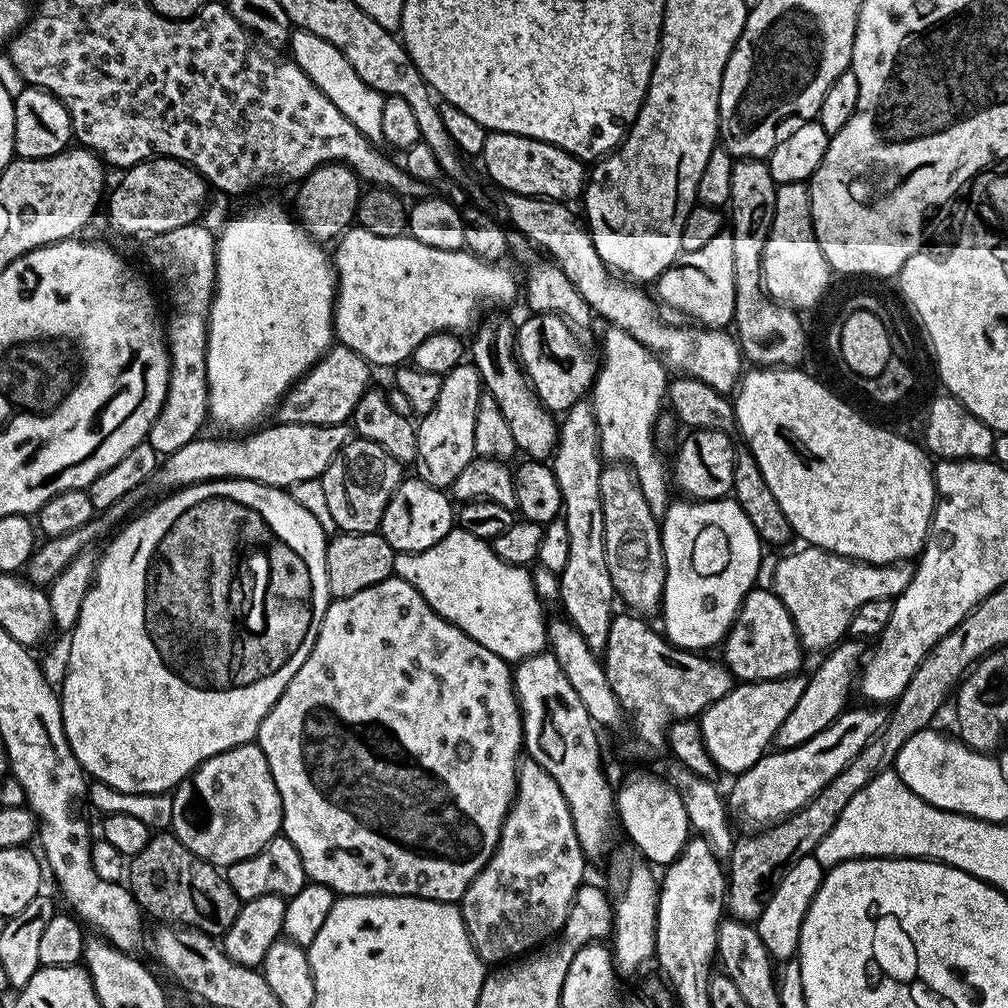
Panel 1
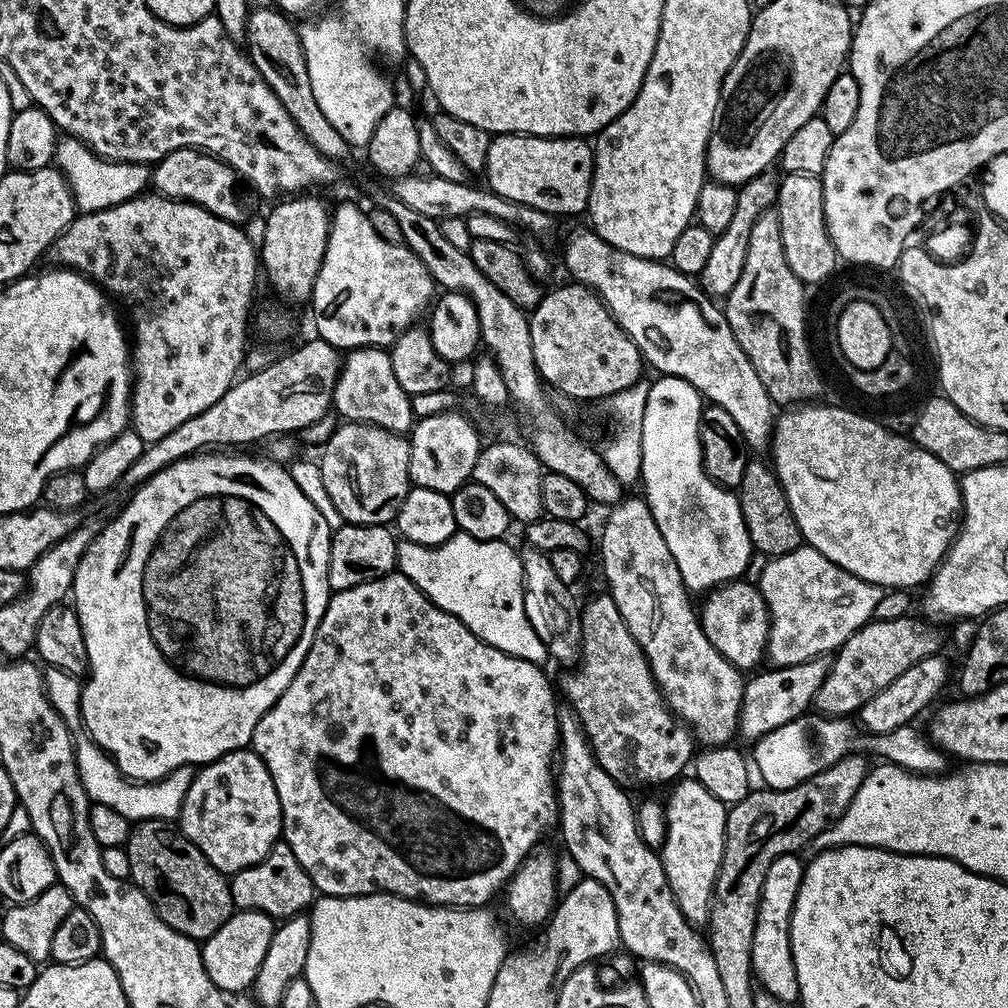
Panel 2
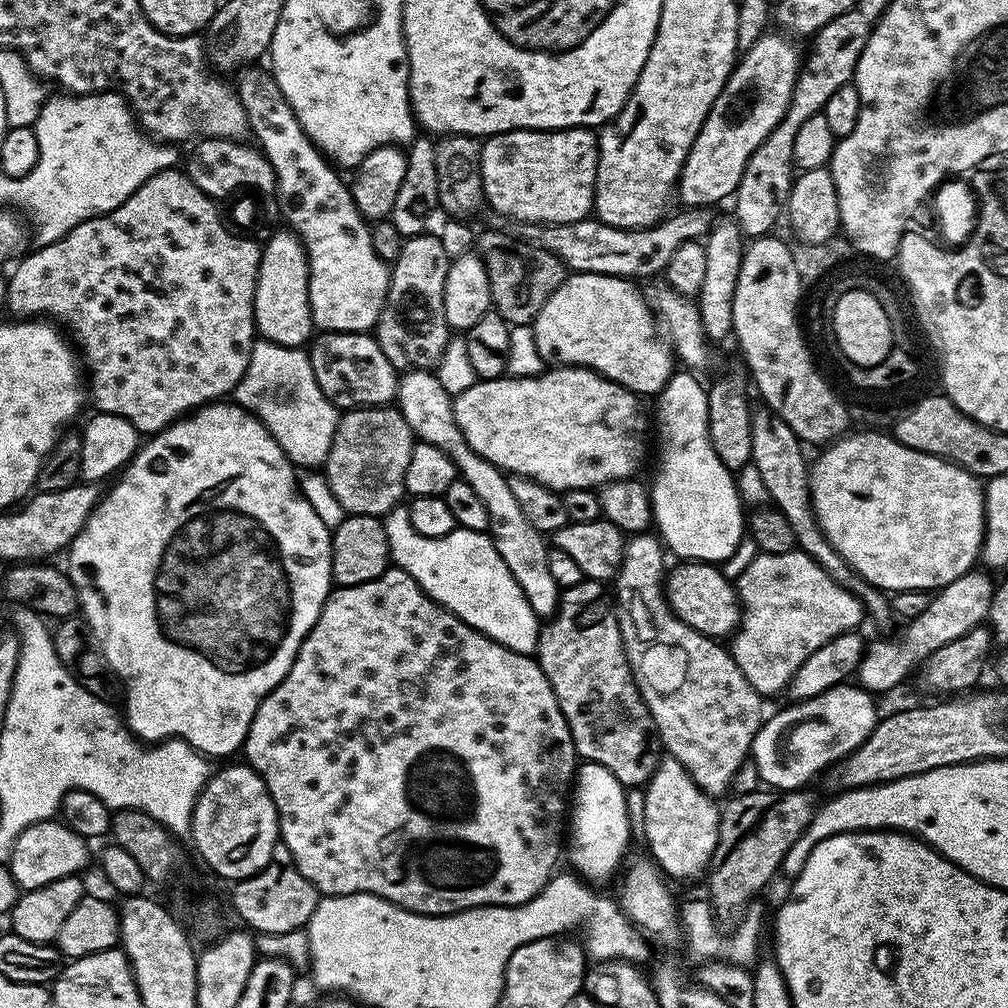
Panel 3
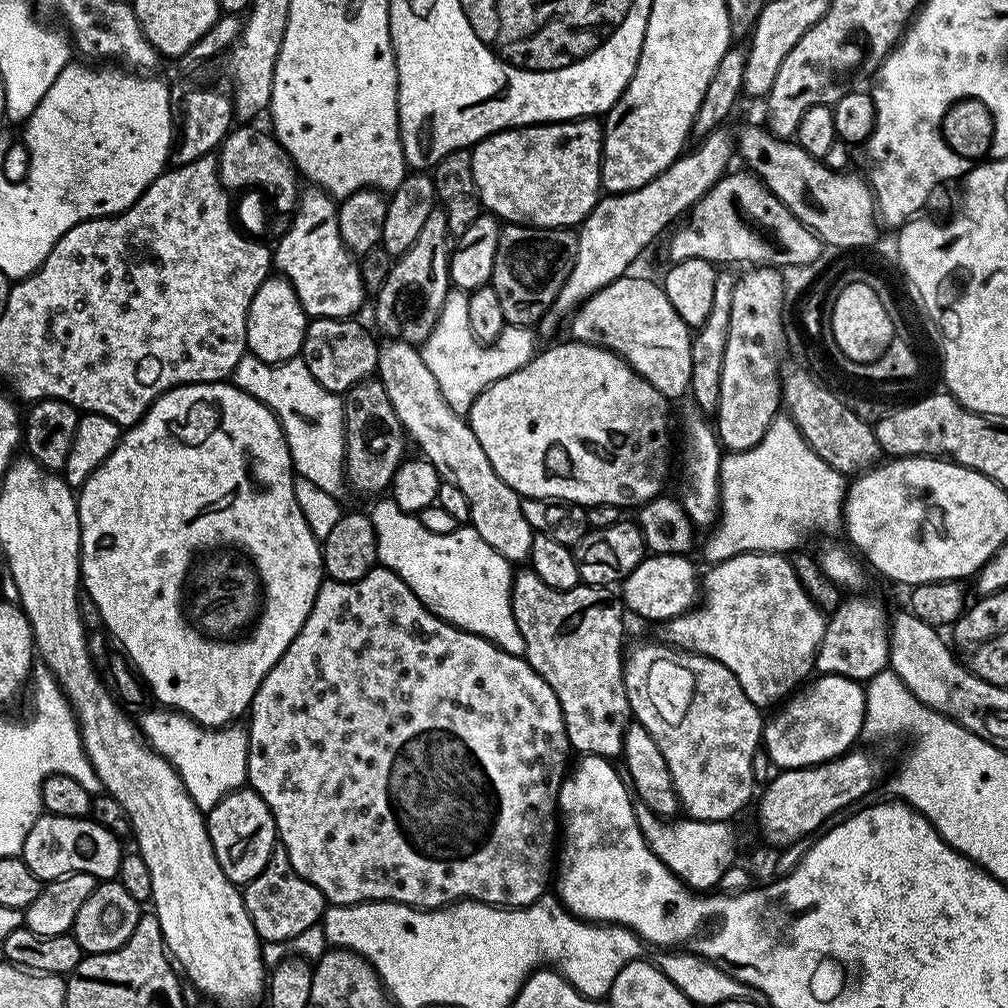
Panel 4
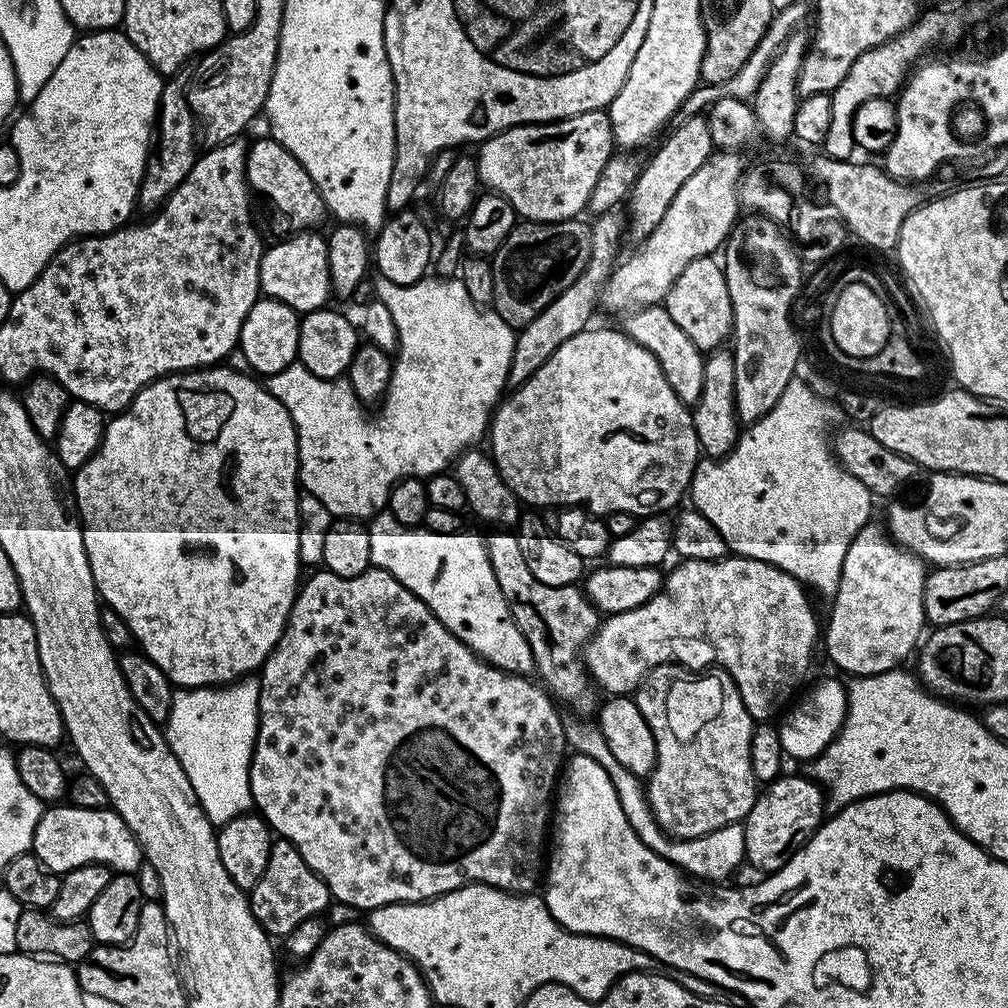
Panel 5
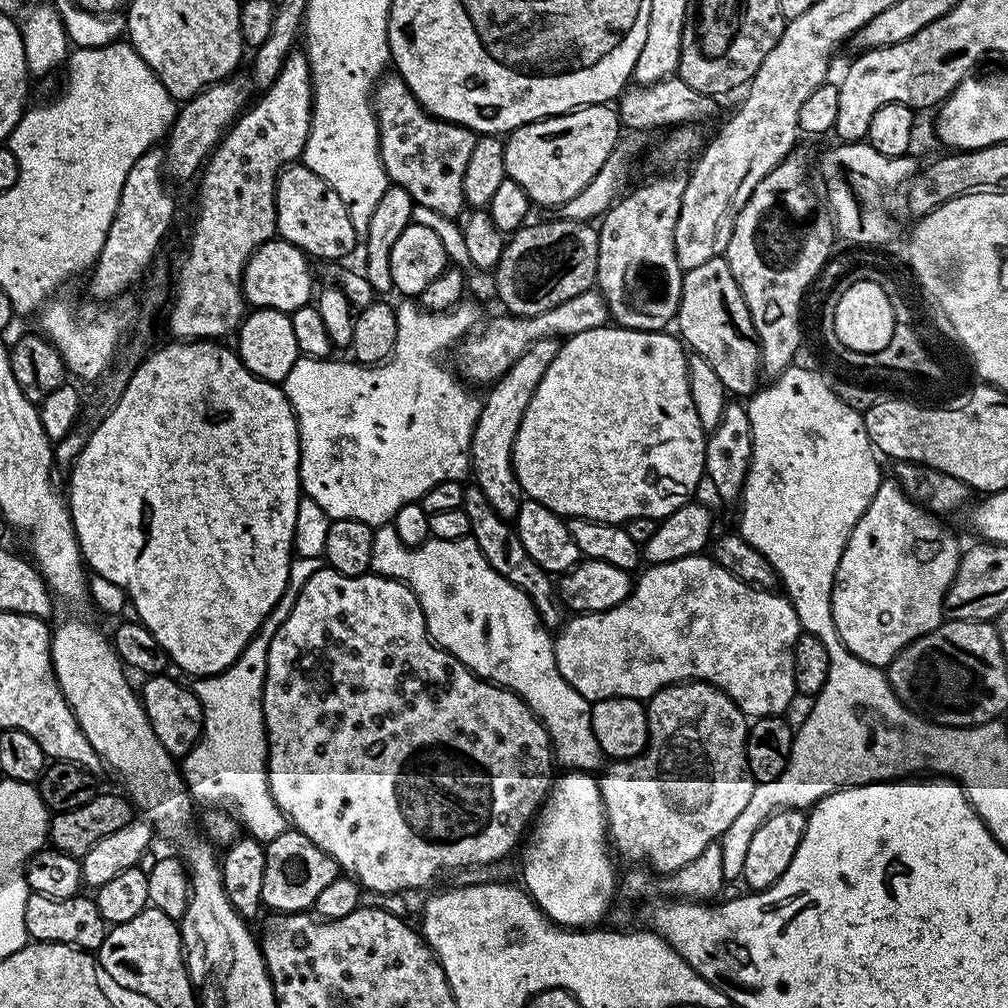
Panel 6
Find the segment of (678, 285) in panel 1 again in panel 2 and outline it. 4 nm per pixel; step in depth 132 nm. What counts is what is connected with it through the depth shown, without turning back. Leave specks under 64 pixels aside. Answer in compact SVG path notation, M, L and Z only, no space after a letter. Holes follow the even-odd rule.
M772 174L750 178L738 188L738 206L734 210L730 226L726 226L723 234L716 237L714 250L710 250L710 259L700 271L698 283L709 296L713 298L727 298L730 290L742 275L742 266L746 266L746 246L750 244L750 230L754 230L754 222L762 213L769 211L775 205L776 195L780 189L777 177Z

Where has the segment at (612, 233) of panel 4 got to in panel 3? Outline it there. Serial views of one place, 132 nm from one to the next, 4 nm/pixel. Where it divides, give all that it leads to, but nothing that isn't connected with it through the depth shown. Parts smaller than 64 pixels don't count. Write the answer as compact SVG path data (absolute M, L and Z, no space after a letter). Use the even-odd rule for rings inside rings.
M769 31L754 46L750 46L748 52L739 57L738 63L728 76L726 86L722 94L714 102L706 122L702 122L700 132L696 136L695 142L690 146L690 154L680 171L678 181L678 200L681 200L685 209L703 209L704 204L716 204L719 200L724 200L733 195L742 178L742 170L746 170L746 162L750 162L750 154L762 146L762 142L782 122L786 110L792 104L792 91L796 85L798 74L802 70L802 52L791 44L787 35L779 31Z

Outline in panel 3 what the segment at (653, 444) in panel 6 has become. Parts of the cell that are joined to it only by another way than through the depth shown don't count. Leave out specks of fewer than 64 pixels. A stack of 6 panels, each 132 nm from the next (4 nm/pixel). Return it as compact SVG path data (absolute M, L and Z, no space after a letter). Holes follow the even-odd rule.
M552 366L540 373L538 376L514 376L511 374L502 375L495 380L477 379L466 390L455 393L452 409L454 418L466 438L466 442L486 462L490 462L501 472L514 476L525 476L531 480L537 480L542 486L553 488L555 492L566 493L579 488L591 488L598 490L604 484L615 480L627 480L635 477L648 452L648 444L644 441L644 432L640 427L644 424L644 416L640 413L641 397L632 392L629 388L623 388L621 384L615 384L613 380L607 380L588 368L573 368L571 366Z

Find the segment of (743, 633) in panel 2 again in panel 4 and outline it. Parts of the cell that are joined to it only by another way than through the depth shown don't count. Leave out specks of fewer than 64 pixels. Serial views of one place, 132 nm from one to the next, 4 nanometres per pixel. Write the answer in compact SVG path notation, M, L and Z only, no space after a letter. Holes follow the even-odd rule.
M645 555L644 561L622 582L622 603L629 613L644 620L667 622L696 607L702 595L702 576L687 555Z

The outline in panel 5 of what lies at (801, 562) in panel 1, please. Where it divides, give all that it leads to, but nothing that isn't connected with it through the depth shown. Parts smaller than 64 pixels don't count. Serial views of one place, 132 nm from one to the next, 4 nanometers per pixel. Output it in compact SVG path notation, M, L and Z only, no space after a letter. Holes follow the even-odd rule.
M735 554L729 555L722 560L684 560L673 570L672 573L665 575L662 580L662 590L654 598L650 598L642 606L634 610L626 610L609 615L607 619L597 628L592 639L588 641L582 655L584 667L588 670L588 675L601 689L605 688L605 693L614 696L627 696L635 693L644 677L652 672L660 664L682 664L689 670L704 670L709 666L719 666L727 672L728 677L738 686L742 694L742 702L746 710L751 714L753 721L768 722L773 719L772 715L787 702L792 696L792 691L804 680L804 675L808 672L808 667L812 664L812 651L818 648L818 632L816 636L816 616L812 613L812 608L808 605L809 593L799 580L795 580L790 574L770 566L766 562L751 560L745 556Z

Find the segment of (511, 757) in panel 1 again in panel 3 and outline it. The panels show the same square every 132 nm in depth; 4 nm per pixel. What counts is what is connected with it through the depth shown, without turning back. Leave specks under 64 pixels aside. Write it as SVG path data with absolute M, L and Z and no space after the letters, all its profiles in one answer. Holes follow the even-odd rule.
M389 566L381 576L370 582L362 582L358 586L349 588L337 587L329 595L328 601L324 603L324 608L320 611L319 618L302 642L286 678L282 678L280 685L258 706L250 722L250 730L244 740L242 752L243 755L248 755L245 756L247 763L252 765L254 771L262 778L262 782L266 782L270 790L270 798L274 802L277 814L280 815L279 839L290 850L300 873L316 887L317 893L324 896L345 896L368 892L371 896L380 896L400 908L405 908L407 912L417 912L423 916L453 916L455 912L465 912L468 908L483 908L485 904L526 903L545 888L557 867L555 864L562 860L562 845L566 840L566 813L570 808L570 789L574 784L578 757L572 735L566 726L566 718L558 706L558 698L546 674L532 656L524 656L521 652L515 652L494 642L489 636L484 636L466 622L462 622L452 612L447 612L443 606L428 597L418 586L418 582L414 582L414 578L410 578L410 574L406 574L401 568Z

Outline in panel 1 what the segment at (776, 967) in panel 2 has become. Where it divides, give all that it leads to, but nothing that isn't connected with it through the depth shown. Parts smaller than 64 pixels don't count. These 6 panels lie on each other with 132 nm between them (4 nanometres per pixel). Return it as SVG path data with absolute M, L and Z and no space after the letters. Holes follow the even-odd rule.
M814 854L803 856L788 865L788 869L772 889L762 914L754 922L754 927L758 938L762 938L762 946L766 946L773 961L787 962L799 953L802 922L806 918L806 910L810 910L810 902L814 902L814 894L818 894L822 886L825 871Z

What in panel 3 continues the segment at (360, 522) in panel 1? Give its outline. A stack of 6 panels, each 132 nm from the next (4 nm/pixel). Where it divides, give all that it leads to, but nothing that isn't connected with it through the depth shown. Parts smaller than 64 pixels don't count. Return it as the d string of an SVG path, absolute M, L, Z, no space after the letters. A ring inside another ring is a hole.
M396 406L378 408L350 408L337 419L332 448L324 459L322 471L330 490L334 490L334 498L342 502L345 513L350 516L385 517L393 508L405 499L404 479L406 466L410 466L410 454L414 443L412 427Z

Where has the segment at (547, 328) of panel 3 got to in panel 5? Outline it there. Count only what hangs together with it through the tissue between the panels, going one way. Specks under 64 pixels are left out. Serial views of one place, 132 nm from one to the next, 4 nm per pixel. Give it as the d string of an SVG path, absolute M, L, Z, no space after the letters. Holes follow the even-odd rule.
M663 306L638 308L635 312L627 313L623 320L623 332L631 340L638 342L638 346L646 346L646 350L650 350L650 354L654 354L654 358L658 358L658 366L662 366L662 374L666 374L666 382L670 382L670 390L674 390L674 394L684 404L695 406L702 398L702 366L705 353L700 352L698 346L694 346L694 342L690 342L690 338L686 338L686 334L674 323L674 318L670 318L670 314Z

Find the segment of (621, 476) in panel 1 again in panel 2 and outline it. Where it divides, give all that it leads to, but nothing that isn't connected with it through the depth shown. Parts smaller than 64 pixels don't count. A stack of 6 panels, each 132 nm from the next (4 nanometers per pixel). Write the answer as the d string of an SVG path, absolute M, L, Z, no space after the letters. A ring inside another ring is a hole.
M629 495L619 504L611 505L608 521L604 524L604 533L600 536L600 564L604 567L604 576L608 579L607 595L614 598L618 606L618 614L622 614L622 622L634 634L634 642L646 654L648 665L668 711L687 724L693 737L704 746L727 745L737 735L740 724L740 703L744 697L746 683L741 669L735 668L726 657L718 654L706 638L700 625L697 609L692 608L690 593L682 582L682 574L678 574L678 562L674 562L674 554L670 554L670 546L666 546L666 538L662 538L662 530L658 530L658 522L654 522L654 514L647 500L639 495Z

